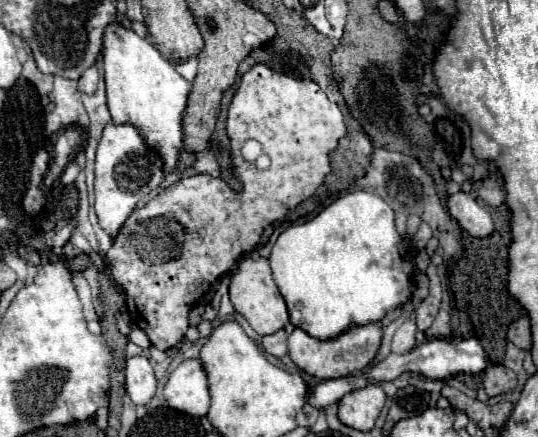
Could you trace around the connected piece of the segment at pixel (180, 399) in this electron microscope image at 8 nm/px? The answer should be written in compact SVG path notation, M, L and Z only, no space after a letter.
M199 360L181 362L169 376L163 396L167 406L189 416L205 416L209 410L209 390Z

